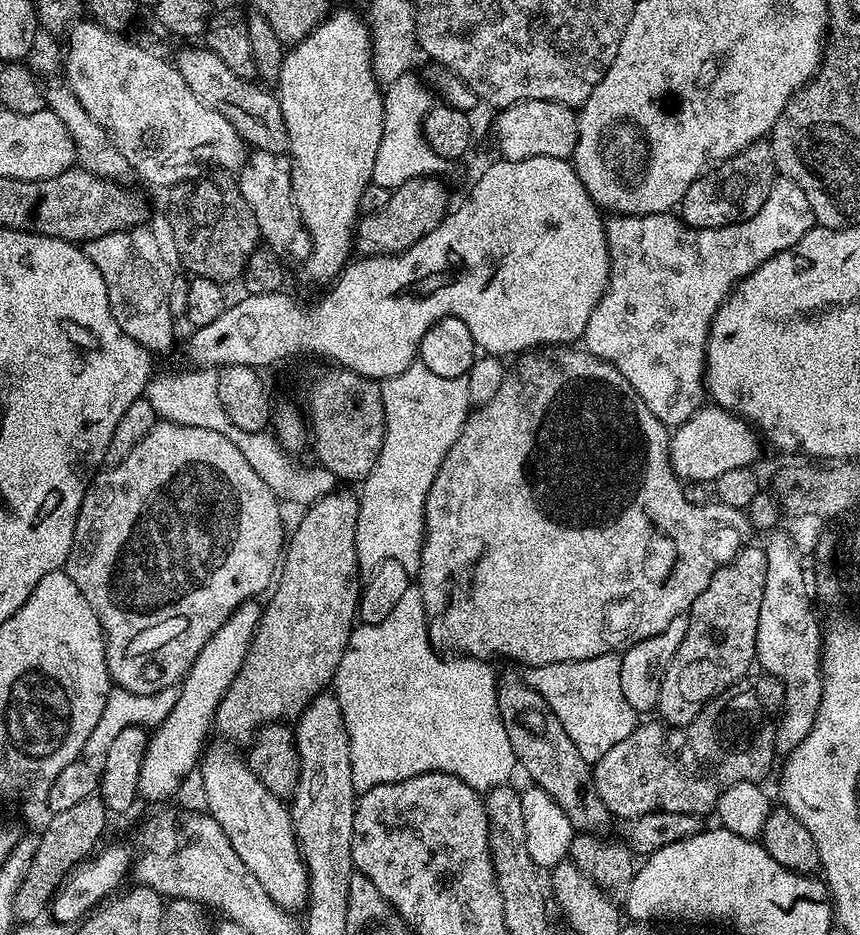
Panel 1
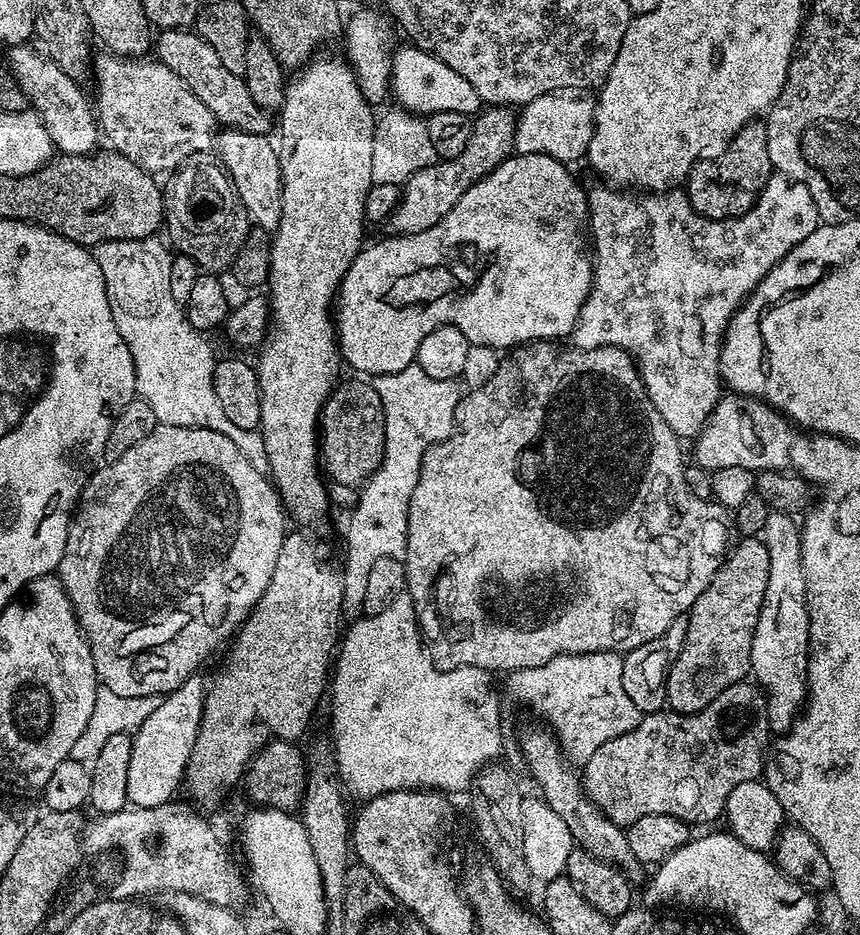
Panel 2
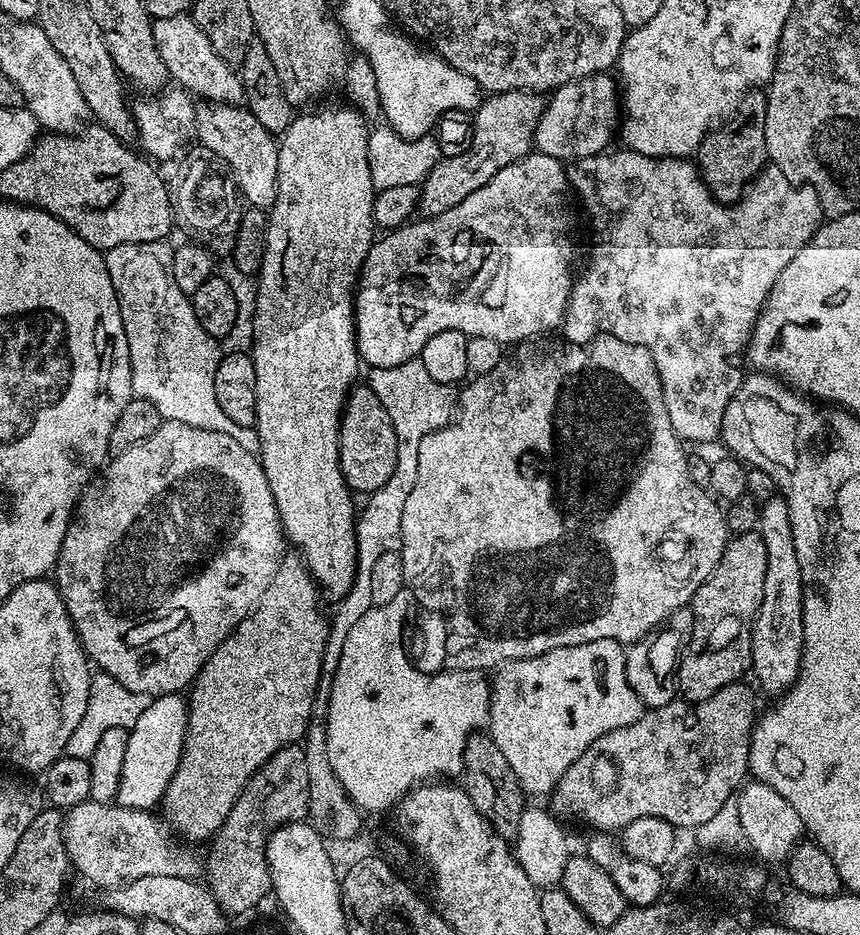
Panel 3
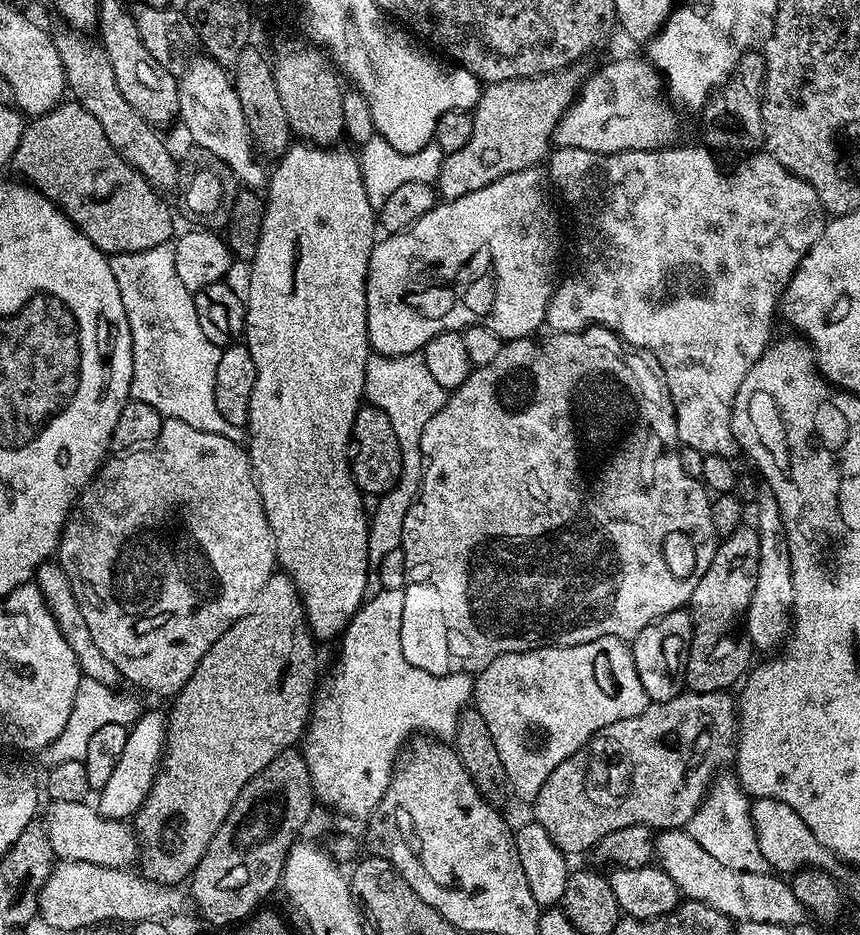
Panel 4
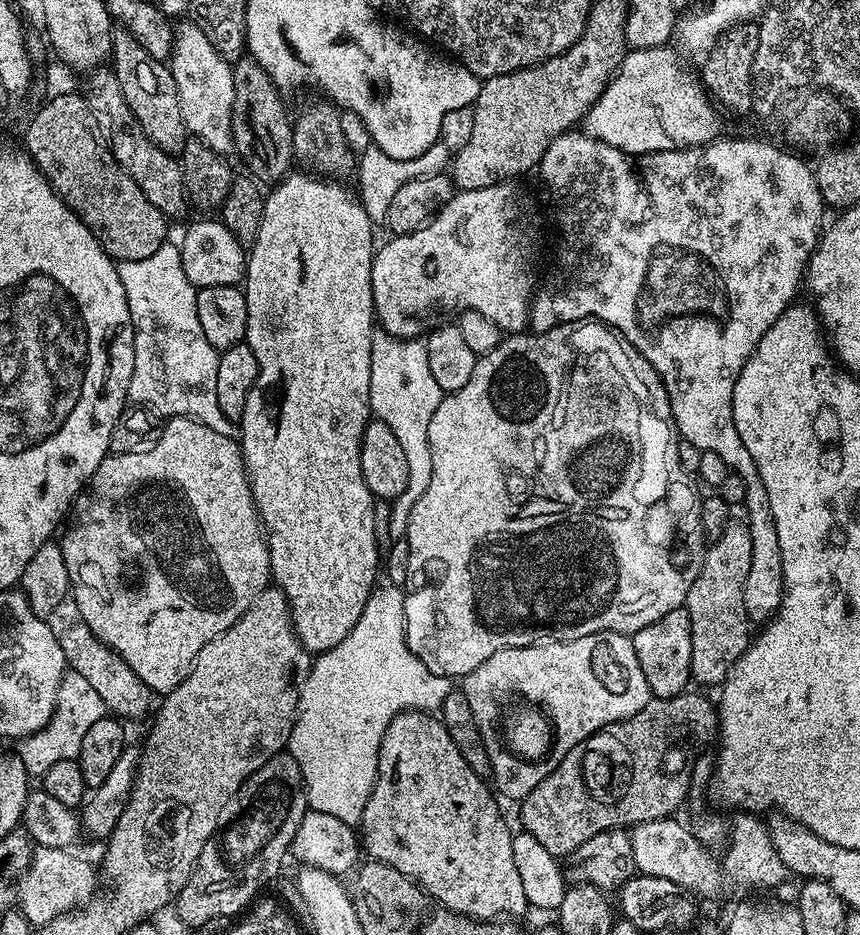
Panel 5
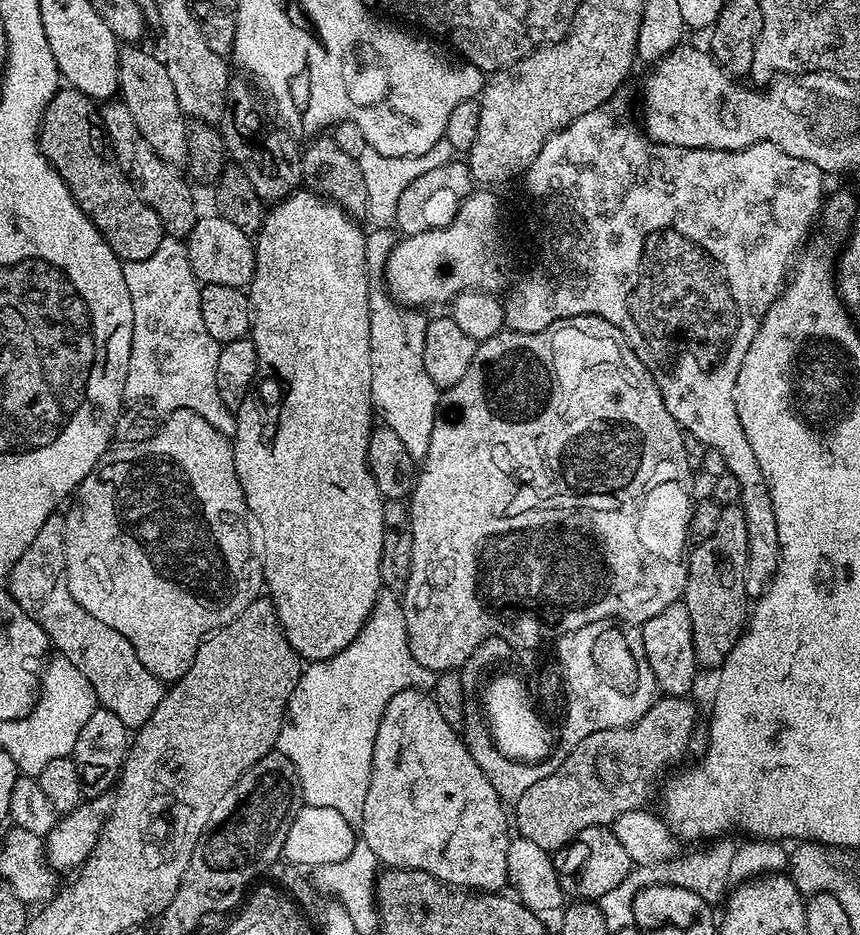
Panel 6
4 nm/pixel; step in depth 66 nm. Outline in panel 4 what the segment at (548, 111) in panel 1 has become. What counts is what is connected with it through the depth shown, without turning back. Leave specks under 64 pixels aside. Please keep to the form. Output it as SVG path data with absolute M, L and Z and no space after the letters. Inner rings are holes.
M624 56L621 60L612 60L604 64L592 77L585 79L572 101L572 107L565 110L556 123L552 140L556 148L581 148L591 152L605 154L647 154L657 148L667 148L673 143L672 135L676 132L676 116L673 109L660 101L656 93L658 73L647 59L639 60L636 56Z

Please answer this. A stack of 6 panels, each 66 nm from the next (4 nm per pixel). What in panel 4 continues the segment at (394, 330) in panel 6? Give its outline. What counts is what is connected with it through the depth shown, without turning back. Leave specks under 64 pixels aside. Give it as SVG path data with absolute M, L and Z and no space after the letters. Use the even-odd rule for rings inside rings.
M411 352L405 356L372 354L366 362L364 394L371 407L382 410L382 414L390 418L390 426L394 426L402 454L400 481L375 501L376 509L371 509L370 512L368 558L369 561L379 562L386 558L386 554L390 554L390 550L399 548L402 542L402 522L406 522L406 514L420 493L420 483L424 477L424 455L420 449L422 430L426 430L426 422L430 422L430 418L442 410L446 389L434 382L420 352Z

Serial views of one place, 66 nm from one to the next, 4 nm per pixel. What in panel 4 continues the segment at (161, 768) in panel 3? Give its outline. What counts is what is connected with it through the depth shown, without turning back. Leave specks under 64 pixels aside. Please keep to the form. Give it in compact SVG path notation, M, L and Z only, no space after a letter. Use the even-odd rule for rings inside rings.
M145 711L135 724L128 728L128 737L126 738L126 747L123 748L122 754L118 757L118 763L114 765L114 771L110 774L106 786L98 794L100 801L95 801L94 807L106 818L111 820L131 821L136 812L146 802L146 794L150 794L150 786L156 777L156 771L160 769L160 757L164 754L164 739L168 733L168 721L165 713Z

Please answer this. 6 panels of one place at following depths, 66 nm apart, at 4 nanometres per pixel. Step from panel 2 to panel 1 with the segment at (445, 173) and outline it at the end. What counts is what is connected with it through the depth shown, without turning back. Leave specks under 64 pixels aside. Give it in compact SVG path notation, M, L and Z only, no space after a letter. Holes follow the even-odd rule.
M435 175L416 177L391 193L382 210L359 217L354 233L354 248L361 257L396 256L405 252L430 230L437 228L450 211L448 192Z

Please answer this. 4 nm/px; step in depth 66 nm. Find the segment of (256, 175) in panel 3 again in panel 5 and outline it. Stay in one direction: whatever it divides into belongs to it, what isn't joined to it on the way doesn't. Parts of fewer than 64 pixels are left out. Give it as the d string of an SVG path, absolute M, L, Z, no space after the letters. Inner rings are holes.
M184 18L172 34L170 67L174 86L178 86L178 102L182 106L182 122L195 139L206 142L219 152L233 151L232 111L234 110L234 74L232 64L210 46L206 34Z

